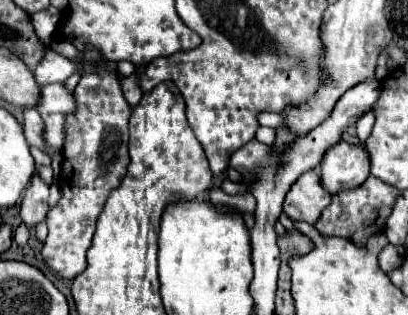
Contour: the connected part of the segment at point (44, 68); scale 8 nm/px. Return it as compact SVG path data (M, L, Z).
M48 49L44 59L38 63L38 67L34 69L34 77L38 81L40 87L54 83L54 81L66 81L76 69L82 71L82 59L78 59L76 63L58 55L56 51Z

